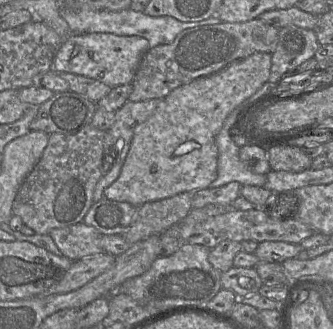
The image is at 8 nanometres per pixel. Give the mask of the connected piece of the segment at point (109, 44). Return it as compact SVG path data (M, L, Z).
M69 33L54 57L53 70L86 76L111 88L132 82L143 55L150 49L148 40L139 36L112 33Z

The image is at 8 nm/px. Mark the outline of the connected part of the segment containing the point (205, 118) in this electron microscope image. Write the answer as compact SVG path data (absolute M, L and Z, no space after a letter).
M257 52L243 60L229 64L216 73L199 77L172 90L161 99L152 115L135 128L121 172L118 178L104 190L104 196L110 200L127 202L140 207L147 202L210 187L218 176L216 135L227 116L268 81L270 69L271 54Z

